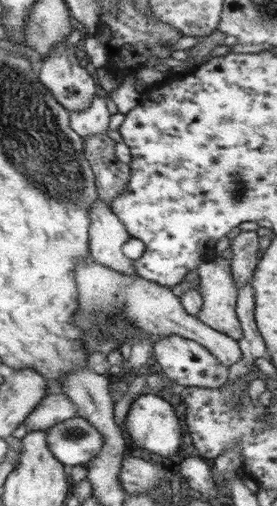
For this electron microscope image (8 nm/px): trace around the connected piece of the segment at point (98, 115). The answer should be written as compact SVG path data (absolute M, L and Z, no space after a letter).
M95 94L87 109L70 112L70 126L82 138L97 134L106 134L109 129L110 117L106 100L106 97Z

